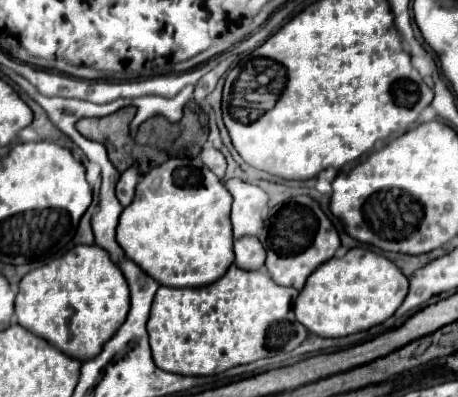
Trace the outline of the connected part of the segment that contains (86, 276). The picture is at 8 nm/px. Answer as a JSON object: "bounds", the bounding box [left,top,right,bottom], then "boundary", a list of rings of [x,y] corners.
{"bounds":[16,246,130,362],"boundary":[[[76,246],[66,254],[46,258],[44,264],[20,280],[16,322],[54,344],[60,352],[84,362],[100,354],[102,346],[126,320],[130,292],[124,274],[100,246]]]}

